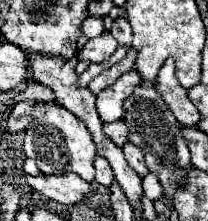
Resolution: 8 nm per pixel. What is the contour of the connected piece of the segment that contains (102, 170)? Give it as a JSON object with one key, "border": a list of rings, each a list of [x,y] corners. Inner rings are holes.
{"border":[[[97,157],[97,159],[95,159],[95,171],[97,171],[97,175],[95,175],[95,181],[97,181],[99,185],[105,185],[105,187],[109,187],[109,185],[115,181],[113,169],[111,169],[111,165],[107,163],[107,159],[103,159],[103,157]]]}

